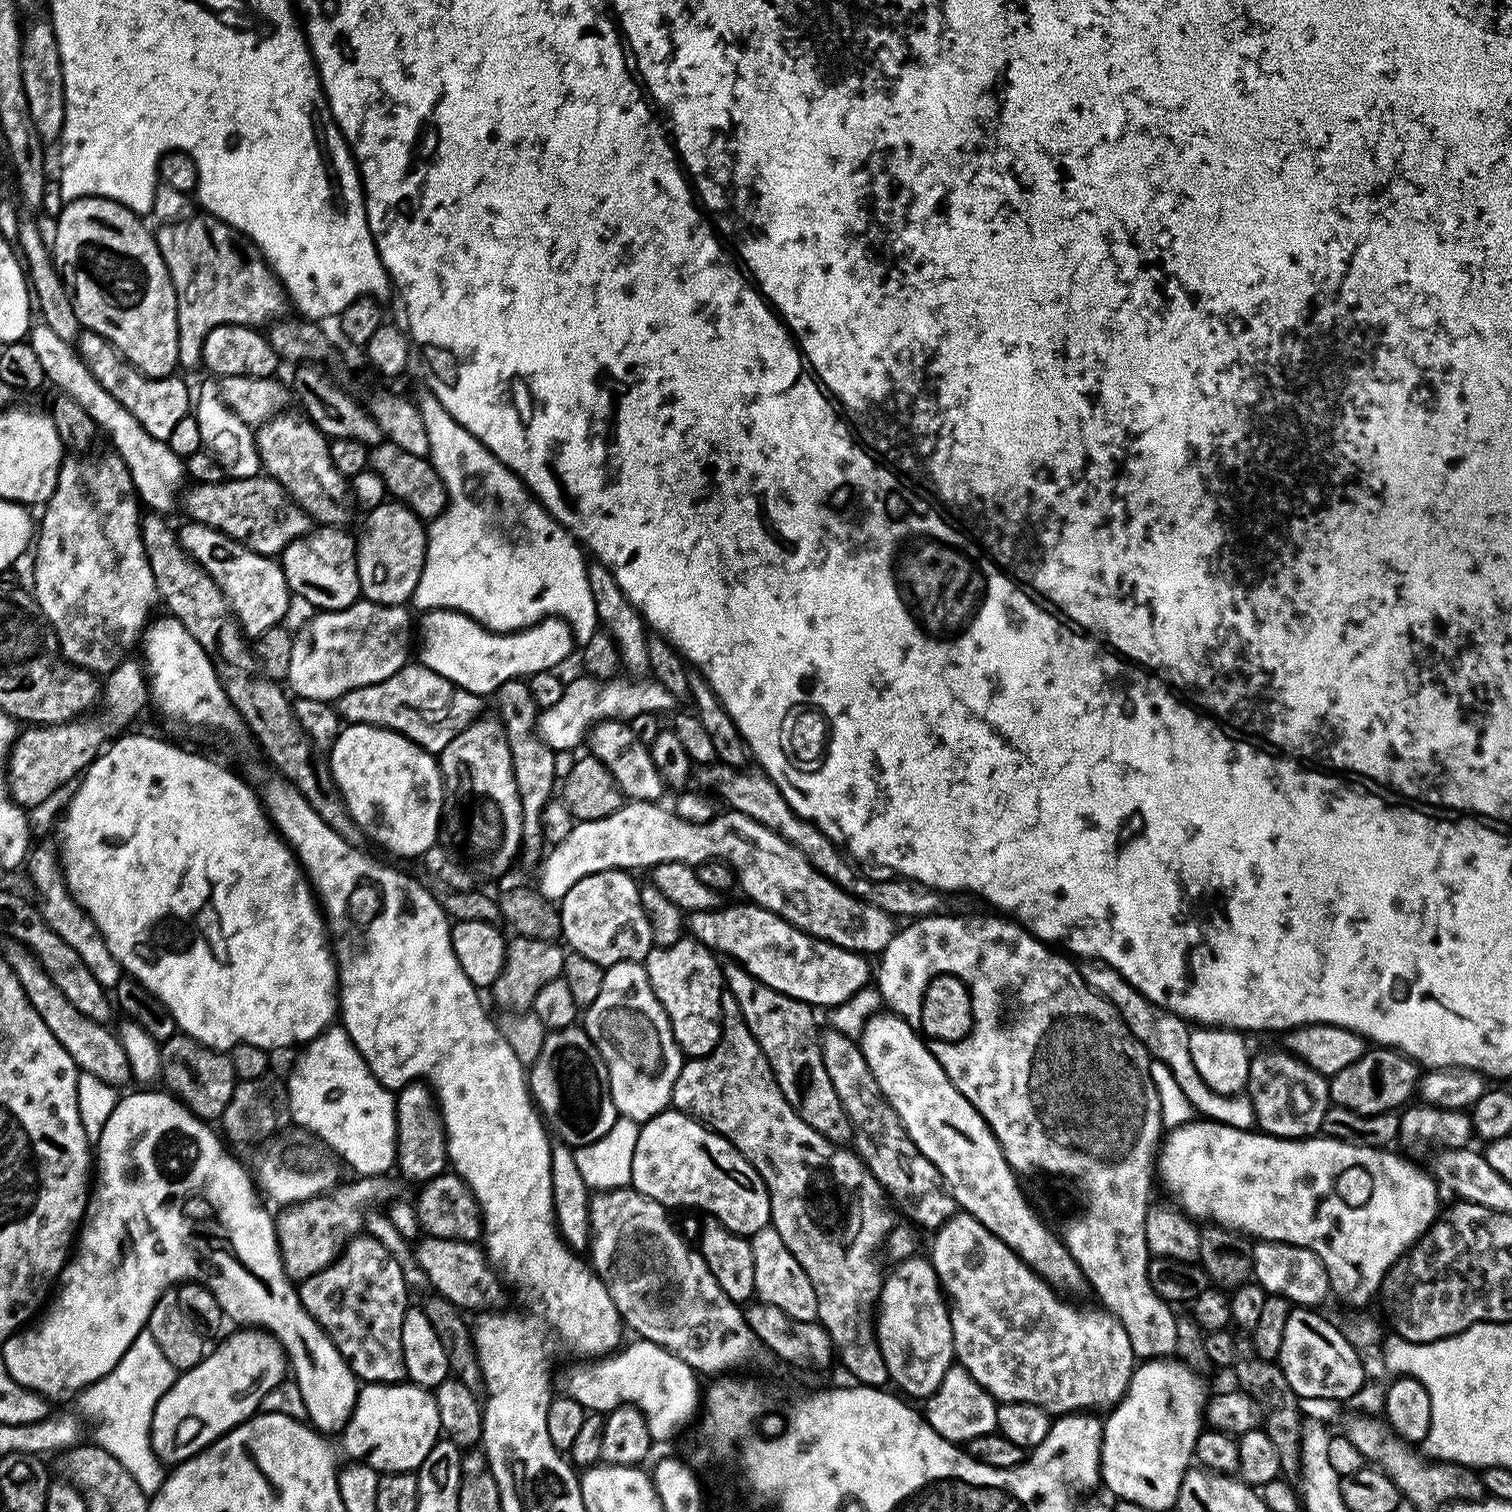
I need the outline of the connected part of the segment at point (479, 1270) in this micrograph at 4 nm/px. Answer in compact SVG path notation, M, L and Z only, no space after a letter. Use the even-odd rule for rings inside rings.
M424 1234L415 1241L414 1251L425 1281L429 1285L432 1283L431 1291L435 1295L446 1298L461 1310L492 1310L499 1305L496 1303L503 1298L505 1285L479 1243L471 1240L434 1238Z

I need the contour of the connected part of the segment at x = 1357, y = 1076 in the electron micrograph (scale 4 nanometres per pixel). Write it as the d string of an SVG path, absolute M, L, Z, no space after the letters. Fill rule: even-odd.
M1376 1046L1366 1050L1358 1062L1353 1062L1351 1066L1346 1066L1346 1070L1338 1070L1338 1074L1331 1076L1328 1081L1328 1099L1335 1107L1354 1110L1354 1114L1373 1116L1396 1112L1417 1095L1421 1075L1421 1065L1403 1052Z

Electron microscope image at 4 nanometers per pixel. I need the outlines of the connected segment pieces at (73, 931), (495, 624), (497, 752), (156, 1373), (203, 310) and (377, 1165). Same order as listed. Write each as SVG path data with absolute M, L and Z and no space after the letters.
M37 843L29 851L26 875L30 881L31 891L33 893L36 891L35 899L38 901L41 916L50 926L50 930L54 930L54 934L58 934L58 938L62 938L62 942L66 942L66 946L71 946L77 952L78 958L86 962L90 974L98 978L98 982L105 990L115 990L122 975L120 963L114 958L114 954L110 954L110 946L106 946L106 938L102 938L90 914L86 914L82 905L72 897L72 892L64 880L64 870L57 845L39 844Z
M420 386L416 396L414 395L414 403L422 414L422 423L426 425L426 438L430 441L427 459L432 461L434 470L440 475L446 486L448 504L444 507L443 514L427 525L428 549L424 555L424 569L422 570L422 578L412 595L411 603L417 604L420 610L446 608L464 612L466 615L472 616L482 627L488 628L491 632L499 633L517 632L538 623L544 617L560 617L572 628L575 643L582 646L588 641L590 634L594 634L598 630L598 621L594 610L594 597L590 594L590 582L586 582L588 566L581 545L568 533L568 529L556 523L556 520L542 507L535 496L526 491L521 480L502 462L498 462L498 458L494 458L494 454L490 454L490 450L486 450L486 446L482 446L482 442L478 442L478 438L474 438L474 434L470 434L470 430L466 430L458 422L454 422L454 418L450 418L450 414L442 406L442 402L438 402L438 398L427 386Z
M481 715L450 746L438 754L440 777L444 780L444 809L440 815L439 843L459 854L477 873L484 876L500 876L520 853L522 838L522 804L515 785L511 766L511 746L504 723L495 715Z
M145 1330L134 1338L130 1350L122 1354L118 1366L114 1366L110 1374L81 1388L74 1400L80 1407L79 1415L85 1421L93 1420L96 1423L94 1442L106 1450L106 1454L114 1454L114 1458L126 1466L130 1478L134 1478L134 1482L138 1482L150 1498L160 1489L166 1475L165 1465L161 1464L152 1449L152 1419L162 1394L174 1386L177 1375L178 1369L170 1366L162 1350L158 1350L154 1334Z
M193 214L183 220L161 224L164 225L155 229L154 235L176 291L181 369L201 367L202 346L206 342L206 334L210 334L214 326L264 326L260 324L267 325L281 315L279 312L286 303L284 285L251 240L207 214Z
M329 1026L322 1034L318 1034L307 1044L303 1045L300 1057L296 1060L296 1065L292 1068L292 1073L286 1076L288 1085L288 1101L290 1102L290 1114L292 1115L292 1124L298 1128L304 1128L307 1132L312 1133L317 1140L320 1140L328 1147L328 1151L335 1154L345 1165L356 1171L357 1177L361 1176L382 1176L393 1171L396 1163L396 1098L389 1089L380 1085L378 1078L374 1078L374 1074L370 1070L370 1066L366 1066L366 1062L362 1058L362 1054L354 1046L354 1042L350 1038L350 1034L343 1026Z

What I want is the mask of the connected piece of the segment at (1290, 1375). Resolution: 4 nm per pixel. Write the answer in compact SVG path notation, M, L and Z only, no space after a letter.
M1296 1306L1293 1307L1290 1318L1286 1318L1286 1327L1282 1333L1282 1350L1278 1357L1278 1365L1280 1366L1282 1372L1286 1376L1286 1380L1290 1382L1290 1389L1294 1390L1294 1394L1299 1397L1301 1401L1306 1402L1306 1400L1348 1400L1351 1396L1356 1396L1364 1388L1364 1364L1360 1361L1361 1353L1357 1350L1353 1344L1346 1339L1343 1331L1338 1327L1335 1328L1330 1321L1324 1316L1319 1316L1319 1311L1313 1310L1308 1306Z

